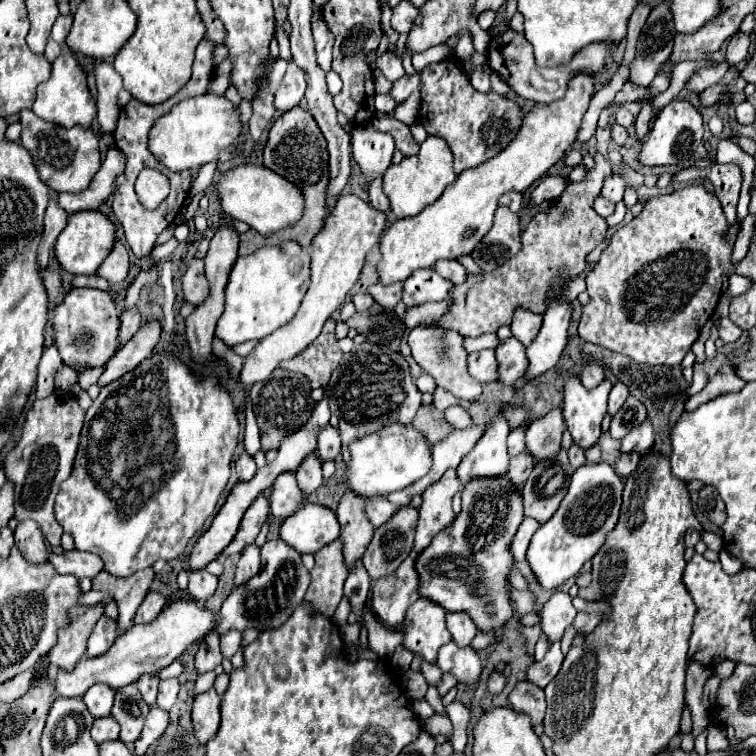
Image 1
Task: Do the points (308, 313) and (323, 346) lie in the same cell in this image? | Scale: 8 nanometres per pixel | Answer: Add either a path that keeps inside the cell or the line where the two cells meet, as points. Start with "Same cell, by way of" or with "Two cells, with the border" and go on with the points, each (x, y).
Two cells, with the border (279, 366), (282, 361), (291, 359), (304, 351), (304, 349), (307, 349), (308, 345), (311, 345), (312, 341), (318, 338), (324, 323), (331, 317)

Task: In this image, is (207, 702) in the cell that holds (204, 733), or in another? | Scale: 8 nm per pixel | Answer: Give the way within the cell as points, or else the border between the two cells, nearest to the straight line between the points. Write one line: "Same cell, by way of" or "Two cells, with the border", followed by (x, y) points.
Same cell, by way of (208, 718)

